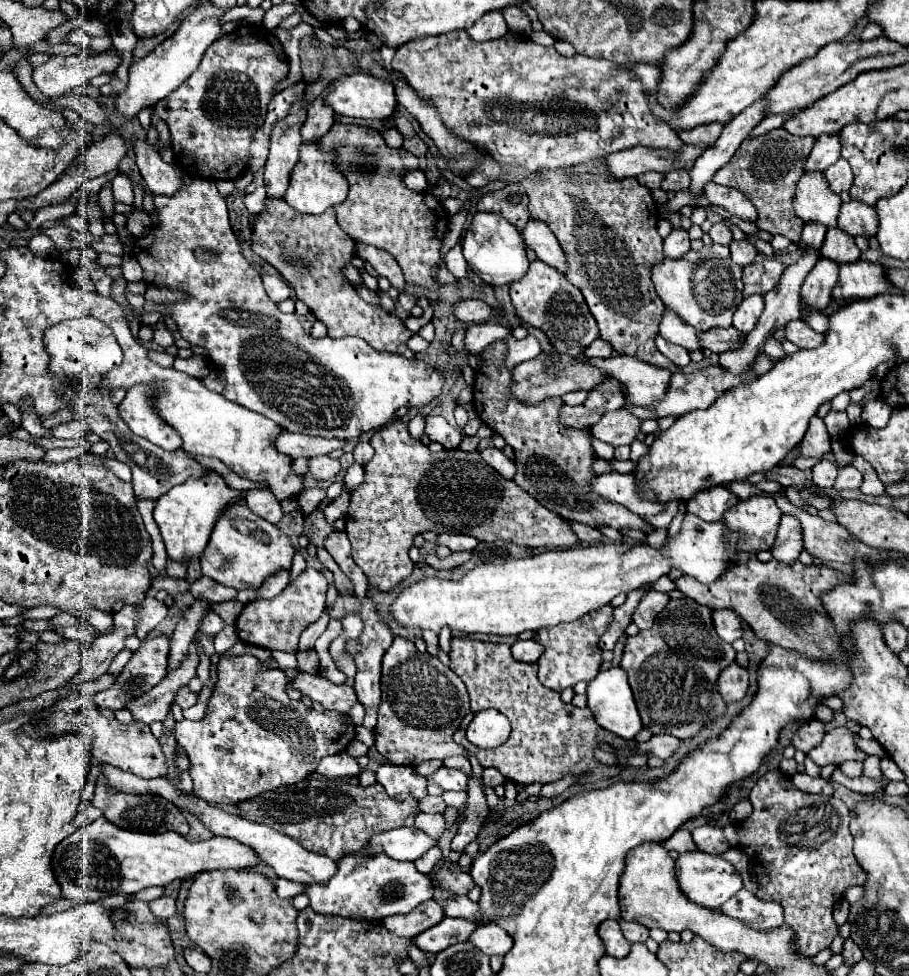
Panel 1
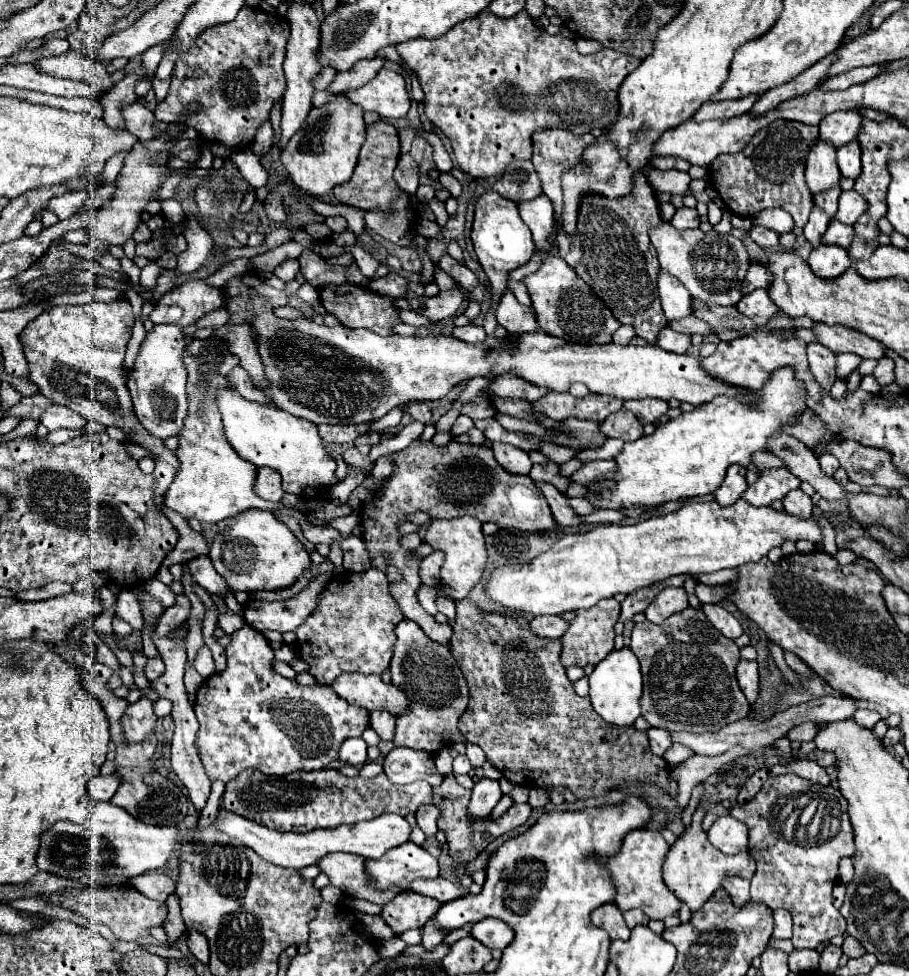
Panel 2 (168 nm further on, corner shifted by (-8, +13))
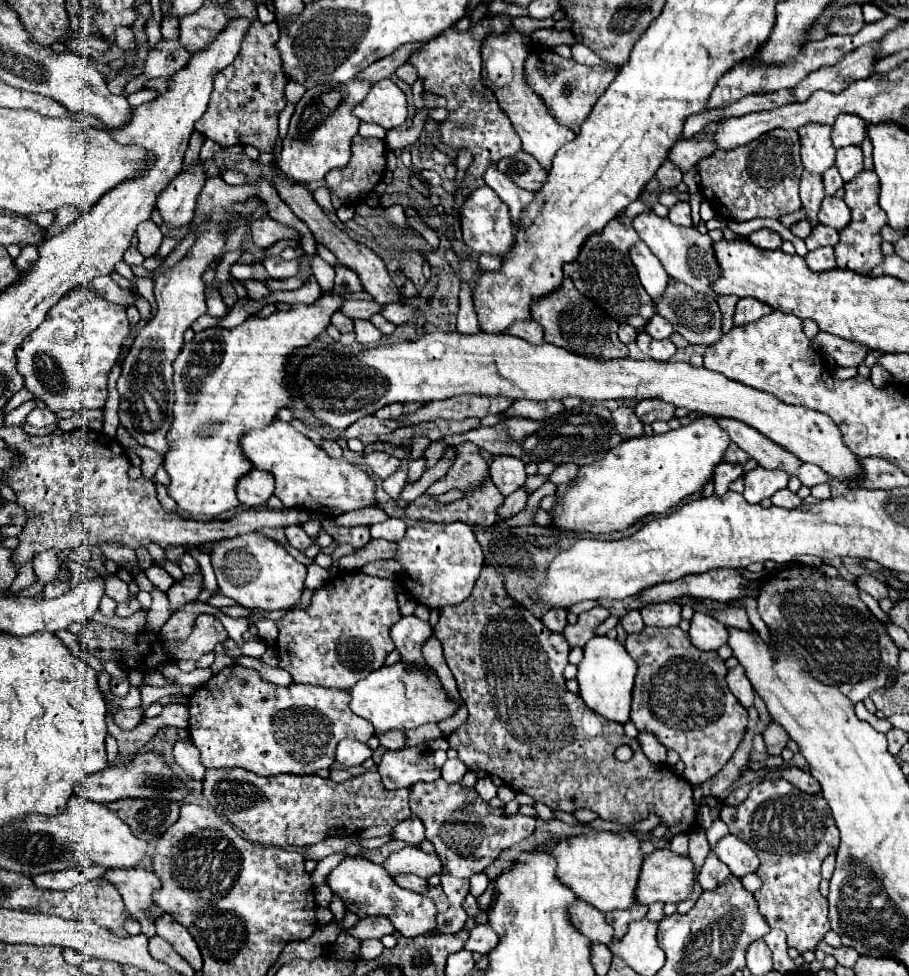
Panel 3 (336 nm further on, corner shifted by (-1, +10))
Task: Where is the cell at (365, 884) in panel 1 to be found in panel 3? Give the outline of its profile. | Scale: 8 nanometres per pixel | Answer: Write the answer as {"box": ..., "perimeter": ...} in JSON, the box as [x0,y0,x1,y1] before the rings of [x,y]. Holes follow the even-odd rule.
{"box":[384,845,442,879],"perimeter":[[[406,845],[404,849],[392,853],[388,861],[384,863],[384,869],[394,877],[398,873],[414,873],[422,879],[428,879],[432,875],[442,875],[442,861],[438,853],[426,853],[420,847]]]}

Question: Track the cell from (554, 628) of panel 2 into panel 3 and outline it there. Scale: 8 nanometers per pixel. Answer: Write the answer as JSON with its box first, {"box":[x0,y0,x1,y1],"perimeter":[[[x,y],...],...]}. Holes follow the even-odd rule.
{"box":[542,609,566,633],"perimeter":[[[550,609],[544,617],[542,617],[542,623],[554,631],[554,633],[562,633],[562,629],[566,627],[566,609]]]}

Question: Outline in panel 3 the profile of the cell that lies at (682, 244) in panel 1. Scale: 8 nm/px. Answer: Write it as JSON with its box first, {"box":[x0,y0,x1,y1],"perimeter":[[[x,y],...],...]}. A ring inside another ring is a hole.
{"box":[668,201,692,227],"perimeter":[[[678,201],[674,207],[670,207],[668,219],[674,221],[674,225],[690,227],[692,219],[690,219],[690,205],[688,205],[688,201]]]}

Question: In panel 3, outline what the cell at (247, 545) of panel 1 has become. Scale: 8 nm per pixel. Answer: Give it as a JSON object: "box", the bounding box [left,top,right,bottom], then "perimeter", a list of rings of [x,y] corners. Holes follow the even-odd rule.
{"box":[212,533,306,609],"perimeter":[[[246,533],[234,539],[216,541],[212,567],[222,593],[246,609],[294,609],[304,591],[306,567],[288,555],[276,541],[260,533]]]}

